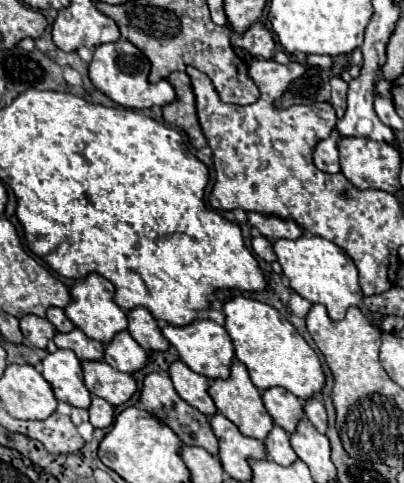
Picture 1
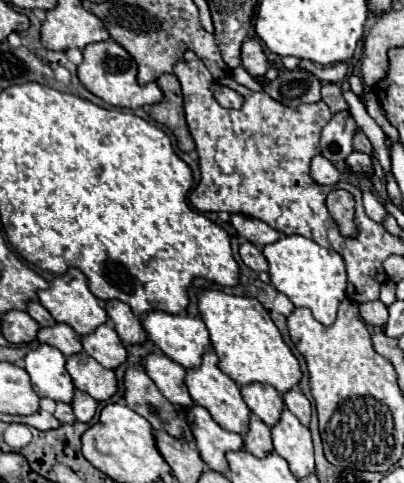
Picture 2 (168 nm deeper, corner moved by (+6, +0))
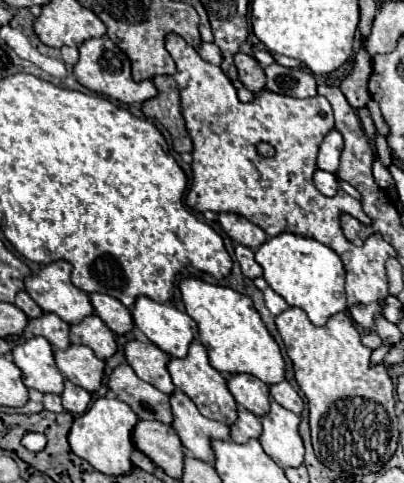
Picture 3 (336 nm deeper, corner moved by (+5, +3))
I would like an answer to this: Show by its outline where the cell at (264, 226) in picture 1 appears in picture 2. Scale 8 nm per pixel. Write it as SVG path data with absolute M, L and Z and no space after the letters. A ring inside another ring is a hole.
M232 214L230 222L232 222L232 226L236 228L236 232L240 236L244 236L248 242L252 242L256 246L266 246L266 244L272 244L272 242L276 242L280 238L278 230L270 228L266 222L262 222L258 218Z

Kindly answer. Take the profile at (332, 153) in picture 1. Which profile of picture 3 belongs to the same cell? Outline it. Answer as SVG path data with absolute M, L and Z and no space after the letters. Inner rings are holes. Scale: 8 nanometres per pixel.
M321 169L315 171L313 181L315 181L315 187L317 187L323 195L327 195L327 197L333 197L333 195L337 193L337 189L339 189L335 175L333 175L333 173L327 173L327 171L321 171Z

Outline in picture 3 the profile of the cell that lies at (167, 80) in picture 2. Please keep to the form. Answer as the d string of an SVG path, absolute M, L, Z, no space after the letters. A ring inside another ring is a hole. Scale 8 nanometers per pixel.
M157 75L153 79L153 83L155 83L159 93L157 93L157 97L143 103L143 107L141 107L143 115L149 119L155 119L157 123L161 123L171 133L173 149L177 153L189 153L193 149L193 143L187 135L185 121L181 115L179 89L177 89L175 79L169 75Z

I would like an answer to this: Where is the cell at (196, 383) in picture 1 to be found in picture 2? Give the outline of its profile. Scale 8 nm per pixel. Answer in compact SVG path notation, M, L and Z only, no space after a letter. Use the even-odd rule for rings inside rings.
M150 354L142 360L146 374L154 380L154 384L160 388L160 392L172 402L182 408L192 408L194 400L188 394L188 388L184 384L186 368L176 364L164 354Z

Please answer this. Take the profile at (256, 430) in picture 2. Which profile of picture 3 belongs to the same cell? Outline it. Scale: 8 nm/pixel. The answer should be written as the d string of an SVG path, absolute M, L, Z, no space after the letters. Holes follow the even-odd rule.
M241 405L237 407L237 421L229 429L231 429L231 441L235 443L247 443L251 437L259 437L263 431L259 417L243 409Z

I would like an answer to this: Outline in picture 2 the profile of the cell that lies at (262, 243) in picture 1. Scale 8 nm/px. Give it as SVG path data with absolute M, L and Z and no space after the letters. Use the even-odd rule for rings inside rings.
M242 242L242 246L240 246L240 258L252 270L258 270L258 272L266 272L268 270L268 260L264 258L262 250L258 246L250 244L250 242Z

